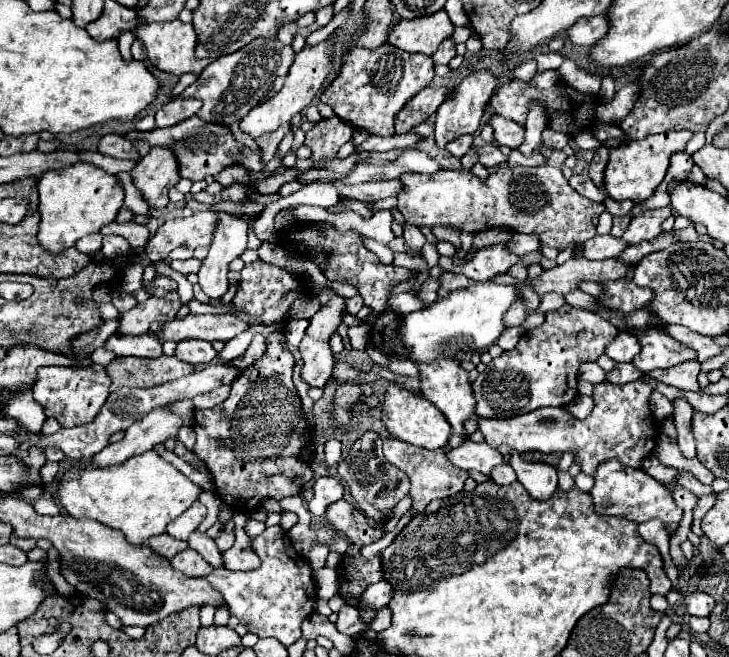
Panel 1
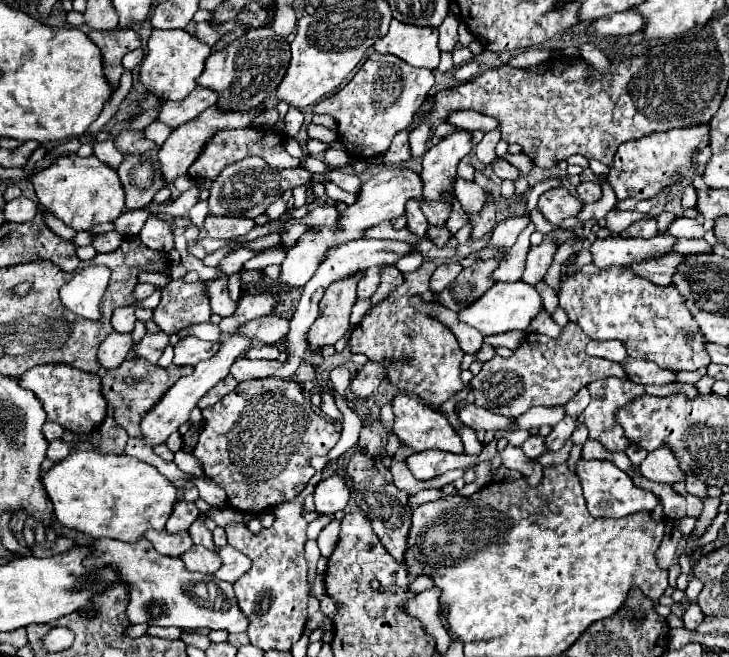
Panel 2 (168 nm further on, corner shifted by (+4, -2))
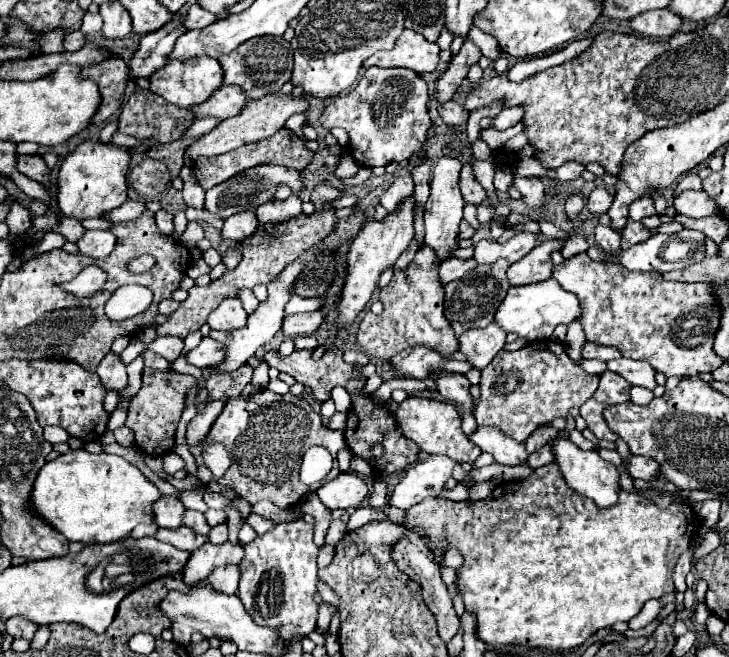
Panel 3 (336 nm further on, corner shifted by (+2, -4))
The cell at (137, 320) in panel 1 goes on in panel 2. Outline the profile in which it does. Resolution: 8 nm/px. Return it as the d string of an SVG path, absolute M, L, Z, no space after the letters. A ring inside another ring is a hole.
M112 332L112 334L102 342L102 346L98 348L98 360L100 360L100 364L102 364L106 370L118 368L118 366L124 362L124 356L126 356L126 352L130 350L130 346L132 346L132 336L130 336L130 334Z

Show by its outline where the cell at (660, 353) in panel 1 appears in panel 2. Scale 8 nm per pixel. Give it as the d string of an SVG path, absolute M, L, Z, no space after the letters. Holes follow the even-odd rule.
M576 254L566 260L568 270L560 278L560 306L572 322L592 340L620 340L632 358L656 362L666 370L698 370L710 364L704 336L686 308L686 300L674 286L658 286L636 276L630 266L598 268L594 264L572 268Z

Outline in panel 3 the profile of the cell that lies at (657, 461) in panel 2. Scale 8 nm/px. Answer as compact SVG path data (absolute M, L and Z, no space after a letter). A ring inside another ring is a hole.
M632 456L630 460L626 460L626 468L632 478L640 480L650 480L654 476L660 476L660 464L656 464L656 460L646 456Z

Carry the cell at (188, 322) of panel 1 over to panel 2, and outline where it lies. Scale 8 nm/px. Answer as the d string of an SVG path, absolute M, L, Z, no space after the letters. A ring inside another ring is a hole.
M282 314L266 316L254 322L254 326L246 326L246 334L254 338L258 344L276 344L280 338L286 338L290 330L290 320Z

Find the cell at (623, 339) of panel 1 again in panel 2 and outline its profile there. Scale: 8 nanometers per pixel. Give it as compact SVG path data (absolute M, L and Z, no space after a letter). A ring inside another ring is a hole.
M588 342L586 346L586 354L588 356L596 356L596 358L606 358L612 362L622 362L622 358L626 358L626 350L622 350L620 342Z

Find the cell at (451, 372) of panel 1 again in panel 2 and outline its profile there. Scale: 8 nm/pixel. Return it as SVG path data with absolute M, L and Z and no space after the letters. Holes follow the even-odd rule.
M424 260L422 266L414 272L404 274L404 284L388 294L378 306L372 306L362 322L358 322L350 334L350 352L366 354L370 360L380 362L394 358L394 364L388 368L388 378L394 386L398 386L406 394L416 394L428 406L440 410L440 404L454 398L462 388L460 380L460 362L462 350L458 350L458 342L454 342L454 334L436 318L420 312L410 304L412 296L422 298L422 302L436 302L434 292L430 290L430 276L436 264L432 260Z

